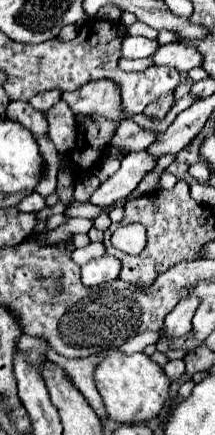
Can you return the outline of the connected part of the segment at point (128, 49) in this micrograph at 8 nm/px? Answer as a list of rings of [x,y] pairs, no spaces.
[[[126,37],[122,41],[122,57],[128,59],[140,59],[140,57],[150,57],[150,53],[158,47],[156,41],[150,41],[146,37]]]

